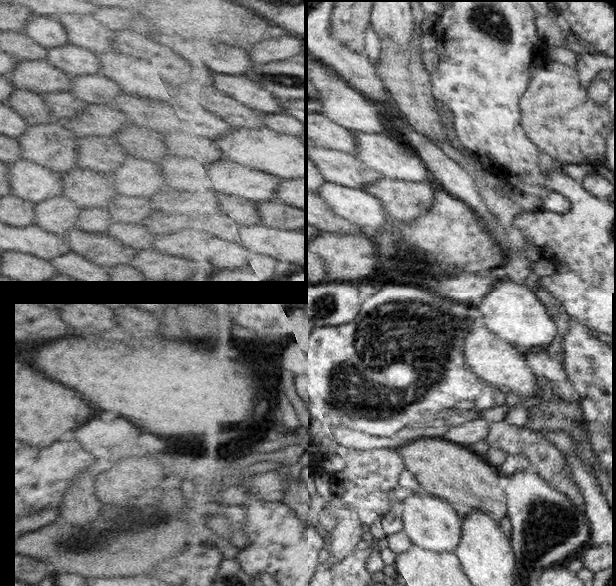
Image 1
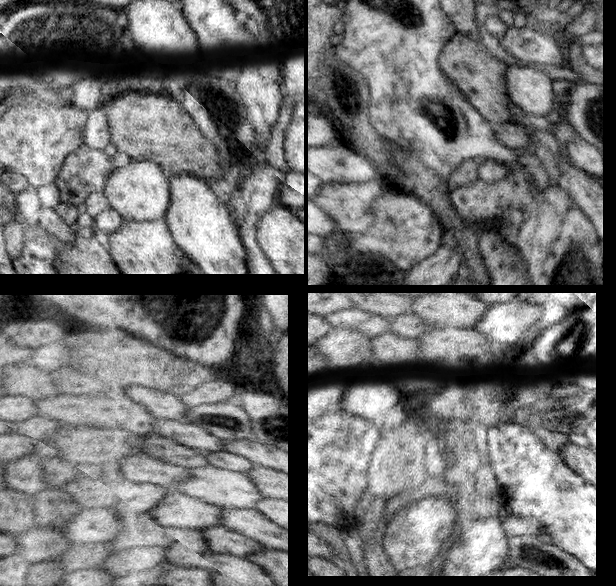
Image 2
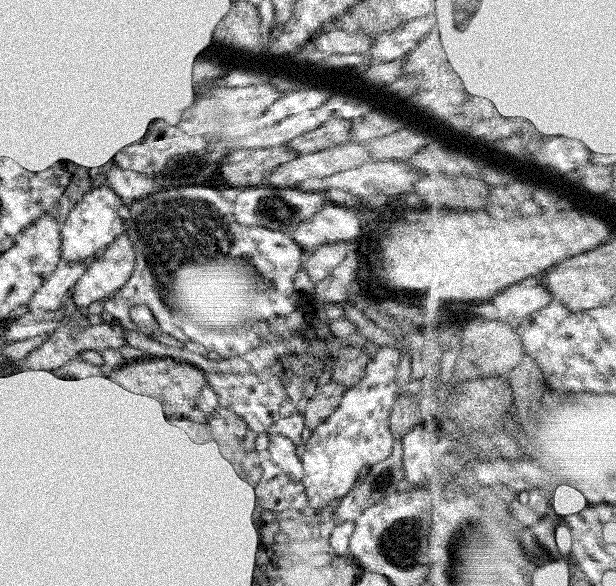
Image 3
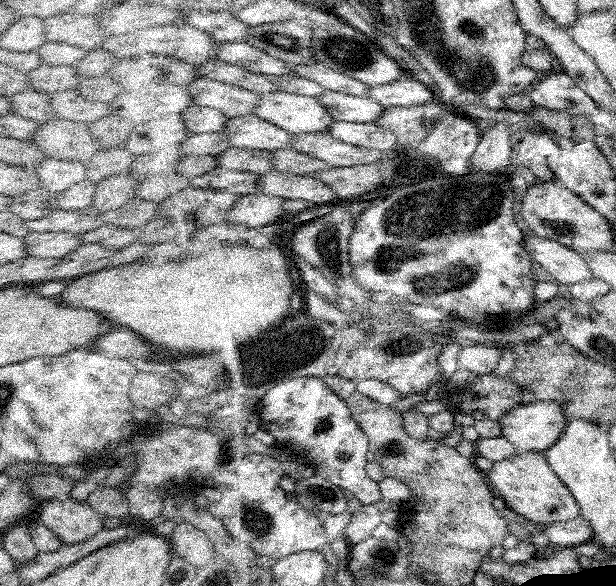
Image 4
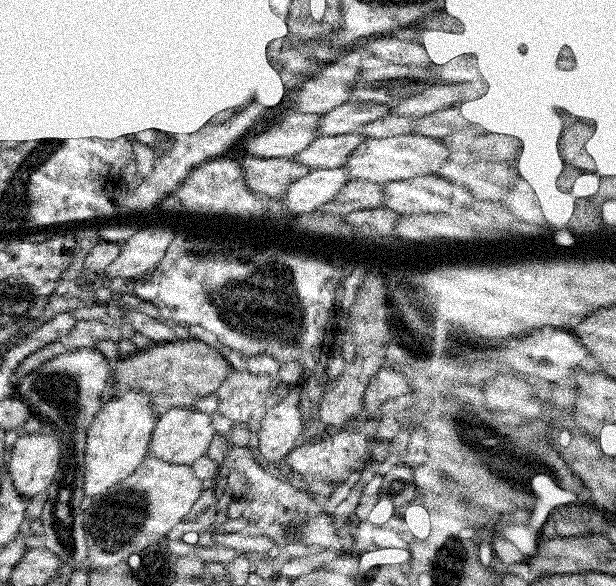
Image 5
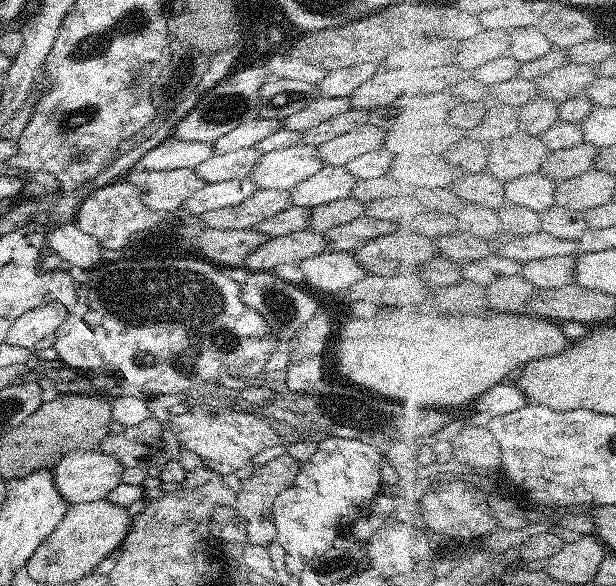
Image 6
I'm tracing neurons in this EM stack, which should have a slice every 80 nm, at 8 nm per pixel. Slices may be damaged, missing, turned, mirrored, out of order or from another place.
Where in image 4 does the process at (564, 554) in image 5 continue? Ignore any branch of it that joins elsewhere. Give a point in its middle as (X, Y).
(69, 522)

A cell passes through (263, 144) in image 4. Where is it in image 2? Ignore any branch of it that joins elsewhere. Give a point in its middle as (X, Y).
(178, 510)

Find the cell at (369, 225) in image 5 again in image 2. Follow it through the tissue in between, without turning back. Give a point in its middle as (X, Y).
(220, 539)

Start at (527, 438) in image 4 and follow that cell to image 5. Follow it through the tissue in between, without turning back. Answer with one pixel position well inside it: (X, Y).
(181, 437)

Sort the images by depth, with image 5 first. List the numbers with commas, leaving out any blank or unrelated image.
5, 1, 3, 2, 6, 4

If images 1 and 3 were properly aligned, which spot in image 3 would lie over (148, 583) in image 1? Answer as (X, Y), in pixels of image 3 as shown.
(473, 469)

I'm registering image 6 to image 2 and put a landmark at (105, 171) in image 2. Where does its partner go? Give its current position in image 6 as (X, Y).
(127, 449)

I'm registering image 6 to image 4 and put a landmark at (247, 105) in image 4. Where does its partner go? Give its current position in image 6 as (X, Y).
(314, 160)

